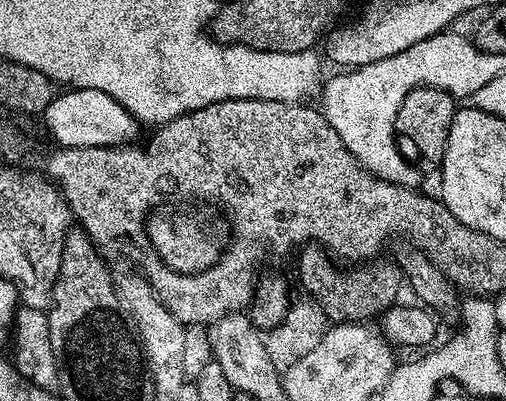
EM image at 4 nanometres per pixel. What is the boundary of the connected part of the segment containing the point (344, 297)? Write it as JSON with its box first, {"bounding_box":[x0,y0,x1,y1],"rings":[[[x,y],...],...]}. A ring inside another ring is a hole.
{"bounding_box":[299,242,402,322],"rings":[[[309,242],[299,249],[299,283],[311,289],[314,298],[321,303],[327,319],[332,322],[368,322],[371,316],[379,317],[401,299],[402,275],[399,266],[391,259],[373,258],[359,266],[352,266],[349,272],[336,272],[333,257],[315,242]]]}

